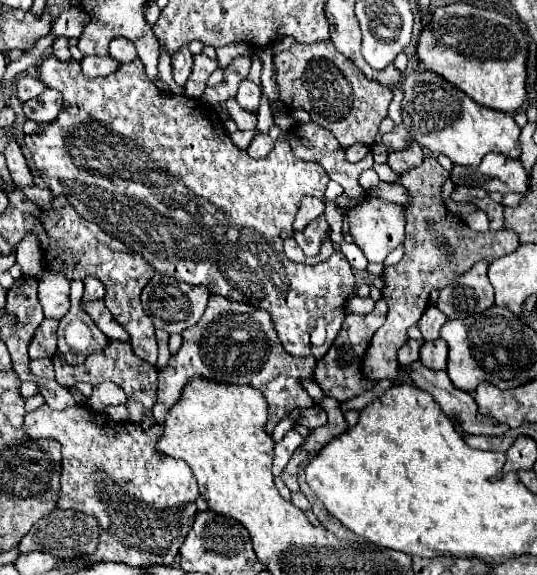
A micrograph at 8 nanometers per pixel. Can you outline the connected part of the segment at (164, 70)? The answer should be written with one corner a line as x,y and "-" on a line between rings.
163,46
161,48
161,58
159,58
159,78
165,82
165,84
169,84
169,88
175,92
175,90
181,90
177,84
175,84
175,80
171,78
171,54
169,54
169,50

